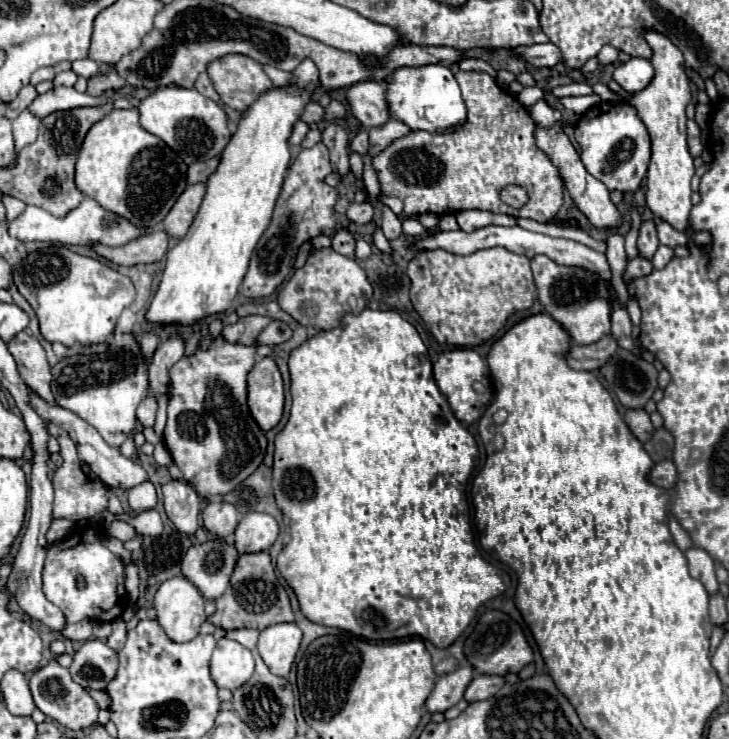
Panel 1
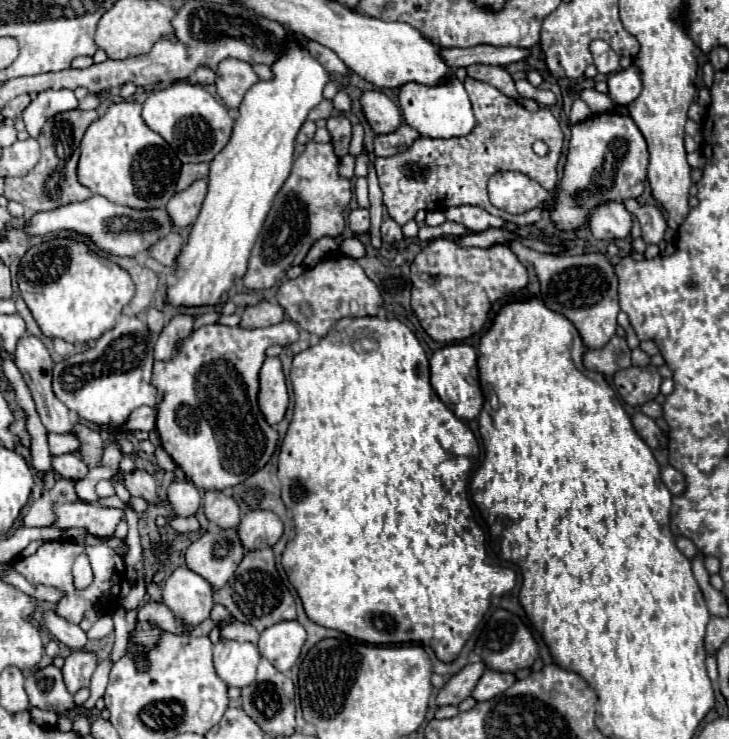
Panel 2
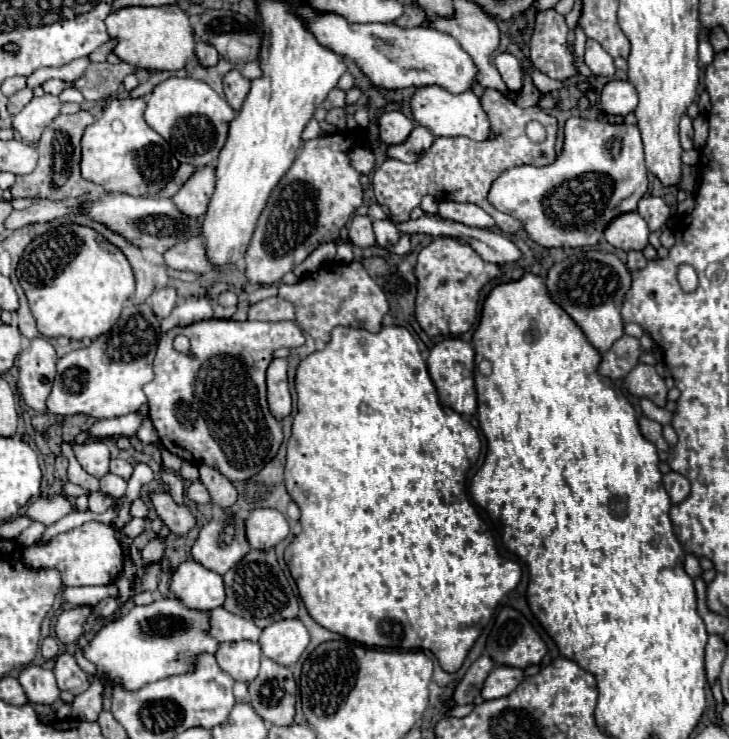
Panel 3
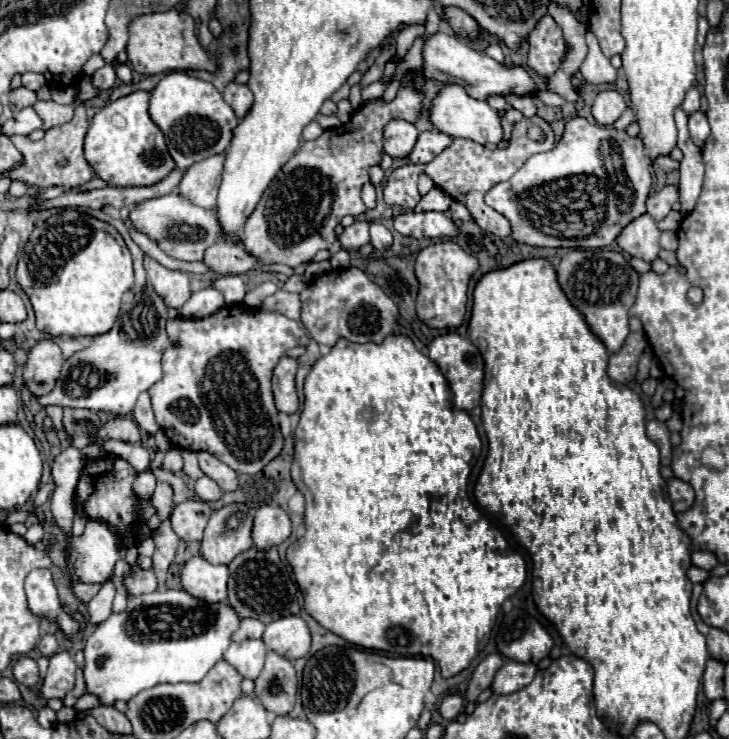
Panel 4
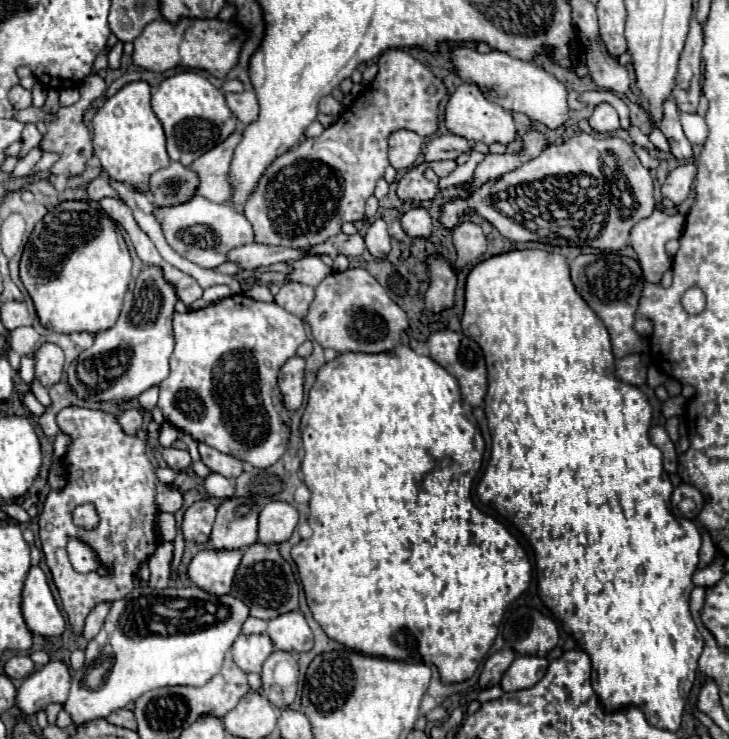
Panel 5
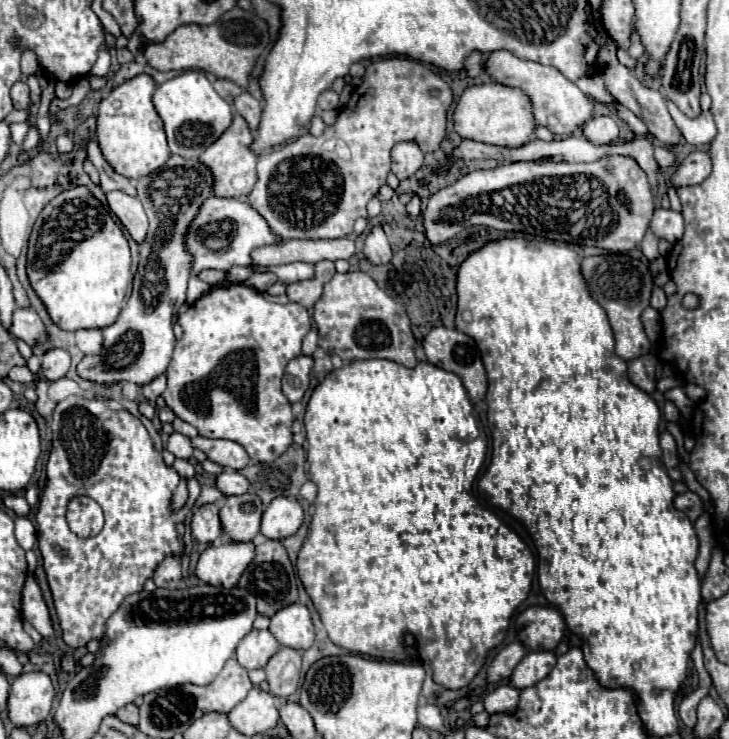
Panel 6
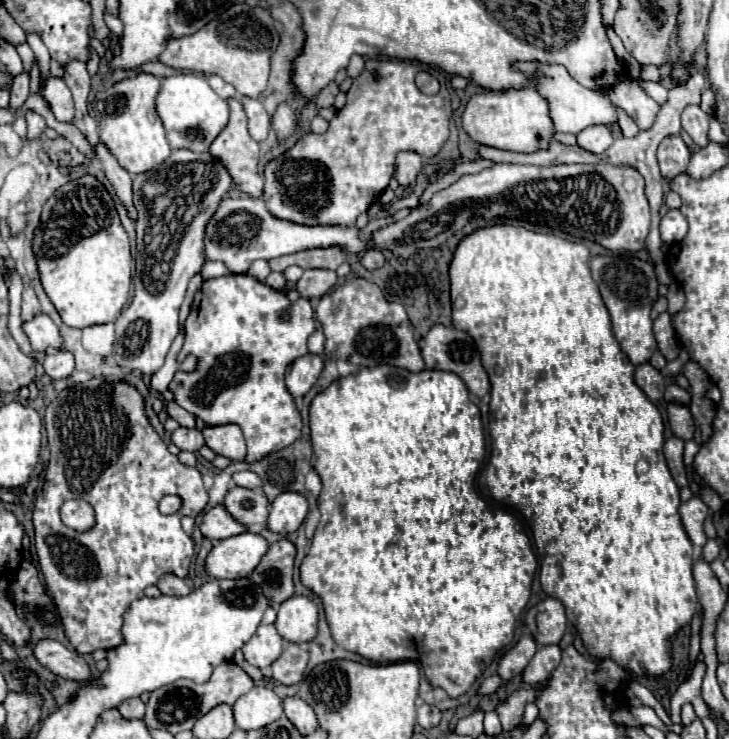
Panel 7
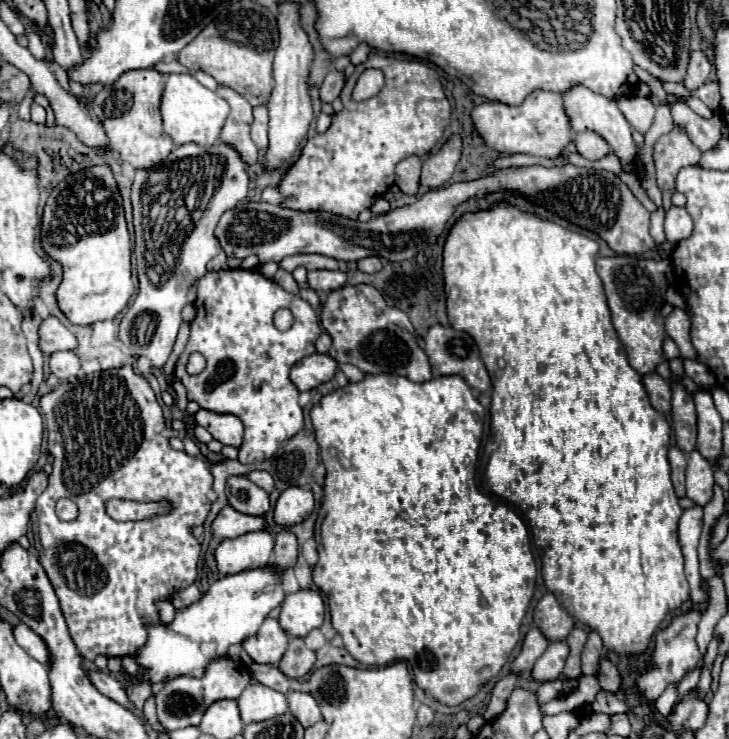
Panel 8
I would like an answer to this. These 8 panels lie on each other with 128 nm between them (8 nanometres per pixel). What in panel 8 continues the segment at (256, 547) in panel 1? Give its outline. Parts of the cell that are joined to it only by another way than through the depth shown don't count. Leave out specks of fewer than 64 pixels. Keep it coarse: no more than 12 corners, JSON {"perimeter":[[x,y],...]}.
{"perimeter":[[286,488],[274,506],[274,522],[290,528],[314,510],[308,488]]}

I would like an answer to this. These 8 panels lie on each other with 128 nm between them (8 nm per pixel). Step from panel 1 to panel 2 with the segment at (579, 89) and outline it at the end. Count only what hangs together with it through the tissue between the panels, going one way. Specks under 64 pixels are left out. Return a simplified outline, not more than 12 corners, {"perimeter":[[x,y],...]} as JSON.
{"perimeter":[[584,88],[580,98],[594,114],[614,110],[608,94]]}

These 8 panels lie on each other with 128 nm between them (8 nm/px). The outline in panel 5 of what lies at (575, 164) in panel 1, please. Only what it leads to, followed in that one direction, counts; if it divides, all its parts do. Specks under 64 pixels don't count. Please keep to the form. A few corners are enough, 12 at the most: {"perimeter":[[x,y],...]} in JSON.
{"perimeter":[[654,210],[630,230],[648,282],[670,268],[664,244],[680,238],[684,218]]}

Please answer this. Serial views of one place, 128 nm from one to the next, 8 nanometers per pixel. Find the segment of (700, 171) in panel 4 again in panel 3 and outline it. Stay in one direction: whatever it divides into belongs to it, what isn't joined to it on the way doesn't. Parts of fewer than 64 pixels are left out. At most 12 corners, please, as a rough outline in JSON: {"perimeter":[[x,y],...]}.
{"perimeter":[[682,116],[680,138],[682,148],[690,150],[694,128],[692,118]]}

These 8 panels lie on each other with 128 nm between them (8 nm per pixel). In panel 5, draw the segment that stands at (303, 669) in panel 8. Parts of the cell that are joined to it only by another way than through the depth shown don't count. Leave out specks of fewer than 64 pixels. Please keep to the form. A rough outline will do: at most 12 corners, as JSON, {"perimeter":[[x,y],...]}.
{"perimeter":[[274,650],[262,666],[262,694],[278,708],[296,698],[298,660]]}

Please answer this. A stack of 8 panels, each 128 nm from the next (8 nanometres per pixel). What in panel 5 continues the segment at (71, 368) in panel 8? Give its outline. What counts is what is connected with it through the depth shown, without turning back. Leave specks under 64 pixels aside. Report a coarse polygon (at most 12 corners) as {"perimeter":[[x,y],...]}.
{"perimeter":[[42,344],[34,354],[34,376],[50,388],[62,380],[64,352]]}

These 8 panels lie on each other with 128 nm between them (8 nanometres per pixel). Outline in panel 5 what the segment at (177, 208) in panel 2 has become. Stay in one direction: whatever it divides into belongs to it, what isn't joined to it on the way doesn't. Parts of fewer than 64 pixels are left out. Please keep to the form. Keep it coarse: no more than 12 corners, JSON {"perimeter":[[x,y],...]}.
{"perimeter":[[234,132],[202,154],[190,168],[198,194],[224,204],[230,200],[228,168],[240,142]]}

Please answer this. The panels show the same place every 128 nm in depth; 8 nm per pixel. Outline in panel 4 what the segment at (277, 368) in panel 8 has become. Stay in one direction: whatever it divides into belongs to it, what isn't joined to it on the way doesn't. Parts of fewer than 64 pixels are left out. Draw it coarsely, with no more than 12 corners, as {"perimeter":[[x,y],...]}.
{"perimeter":[[166,322],[148,388],[174,448],[256,474],[284,444],[272,370],[302,322]]}

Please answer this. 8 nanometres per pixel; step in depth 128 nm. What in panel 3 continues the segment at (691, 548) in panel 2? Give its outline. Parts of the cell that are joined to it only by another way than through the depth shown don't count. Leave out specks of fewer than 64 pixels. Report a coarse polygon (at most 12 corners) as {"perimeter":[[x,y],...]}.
{"perimeter":[[686,554],[684,568],[692,578],[702,574],[694,554]]}

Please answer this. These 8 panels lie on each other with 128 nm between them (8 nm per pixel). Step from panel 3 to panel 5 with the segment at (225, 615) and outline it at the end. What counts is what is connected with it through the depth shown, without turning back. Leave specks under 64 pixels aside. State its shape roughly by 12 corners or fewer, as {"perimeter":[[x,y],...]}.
{"perimeter":[[248,618],[242,626],[244,634],[264,634],[266,622]]}

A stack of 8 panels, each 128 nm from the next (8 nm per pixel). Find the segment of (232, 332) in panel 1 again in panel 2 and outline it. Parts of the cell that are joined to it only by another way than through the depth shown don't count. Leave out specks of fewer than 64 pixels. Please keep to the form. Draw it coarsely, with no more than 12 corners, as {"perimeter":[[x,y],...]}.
{"perimeter":[[276,302],[242,312],[240,328],[262,328],[284,320]]}

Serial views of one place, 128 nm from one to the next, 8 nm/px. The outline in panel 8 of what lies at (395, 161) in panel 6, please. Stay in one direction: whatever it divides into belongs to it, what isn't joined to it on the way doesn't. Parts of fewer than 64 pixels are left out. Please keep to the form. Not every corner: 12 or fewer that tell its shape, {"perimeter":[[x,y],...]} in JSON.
{"perimeter":[[408,156],[396,166],[396,186],[416,194],[422,160]]}

